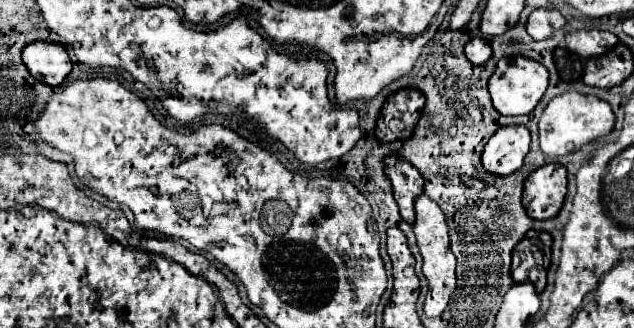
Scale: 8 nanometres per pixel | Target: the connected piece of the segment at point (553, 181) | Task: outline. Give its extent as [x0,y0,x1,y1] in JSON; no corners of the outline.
[523,163,567,219]

